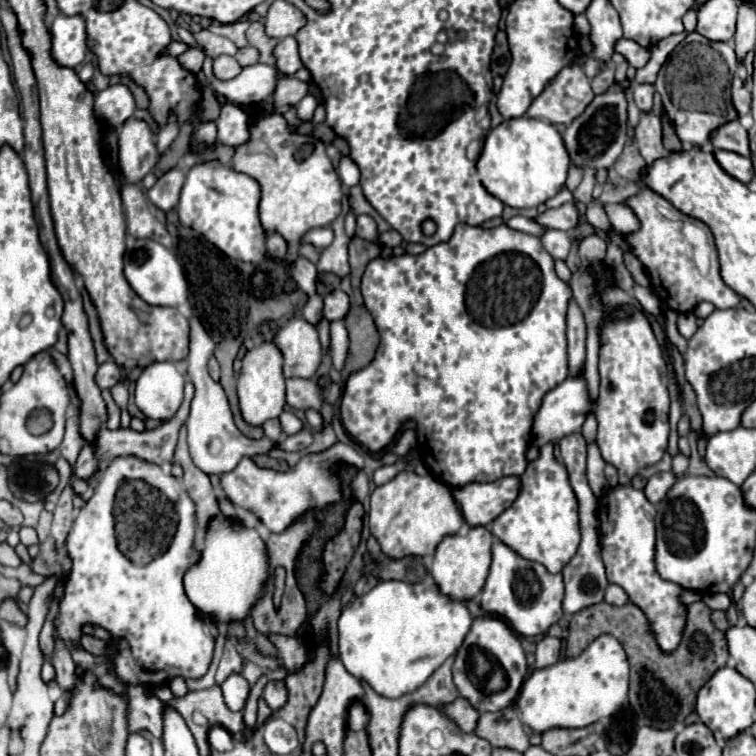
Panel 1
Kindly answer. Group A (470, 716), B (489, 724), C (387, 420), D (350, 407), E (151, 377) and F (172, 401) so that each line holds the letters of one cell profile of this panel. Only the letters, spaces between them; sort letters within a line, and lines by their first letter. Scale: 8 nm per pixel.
A
B
C D
E F

